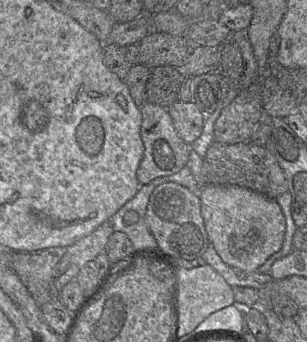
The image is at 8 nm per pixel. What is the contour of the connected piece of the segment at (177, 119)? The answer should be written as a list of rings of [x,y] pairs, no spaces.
[[[177,100],[168,112],[177,133],[187,144],[190,145],[201,135],[205,119],[194,102]]]

